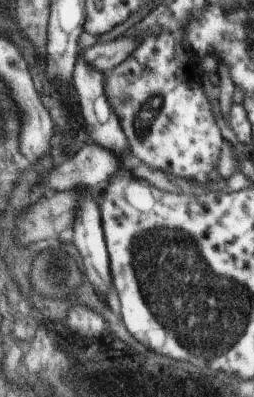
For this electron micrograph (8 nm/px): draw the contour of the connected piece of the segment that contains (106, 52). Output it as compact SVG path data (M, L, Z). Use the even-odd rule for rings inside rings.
M123 36L109 44L97 42L82 52L83 60L89 66L93 66L93 70L105 72L117 66L119 62L123 62L123 58L127 58L139 46L137 42L139 42L139 36Z

